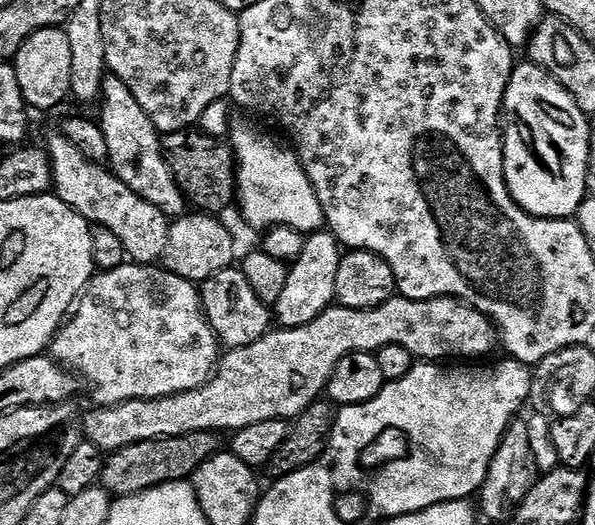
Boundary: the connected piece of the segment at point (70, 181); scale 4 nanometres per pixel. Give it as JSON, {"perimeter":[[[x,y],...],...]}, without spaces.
{"perimeter":[[[65,133],[48,136],[44,150],[50,154],[53,194],[64,201],[64,205],[80,213],[91,225],[112,229],[112,233],[124,241],[124,249],[133,262],[154,265],[161,260],[171,225],[163,211],[144,201],[144,197],[132,193],[132,189],[128,189],[128,185],[124,185],[124,181],[116,178],[114,172],[103,164],[84,157],[84,153],[68,141]]]}

